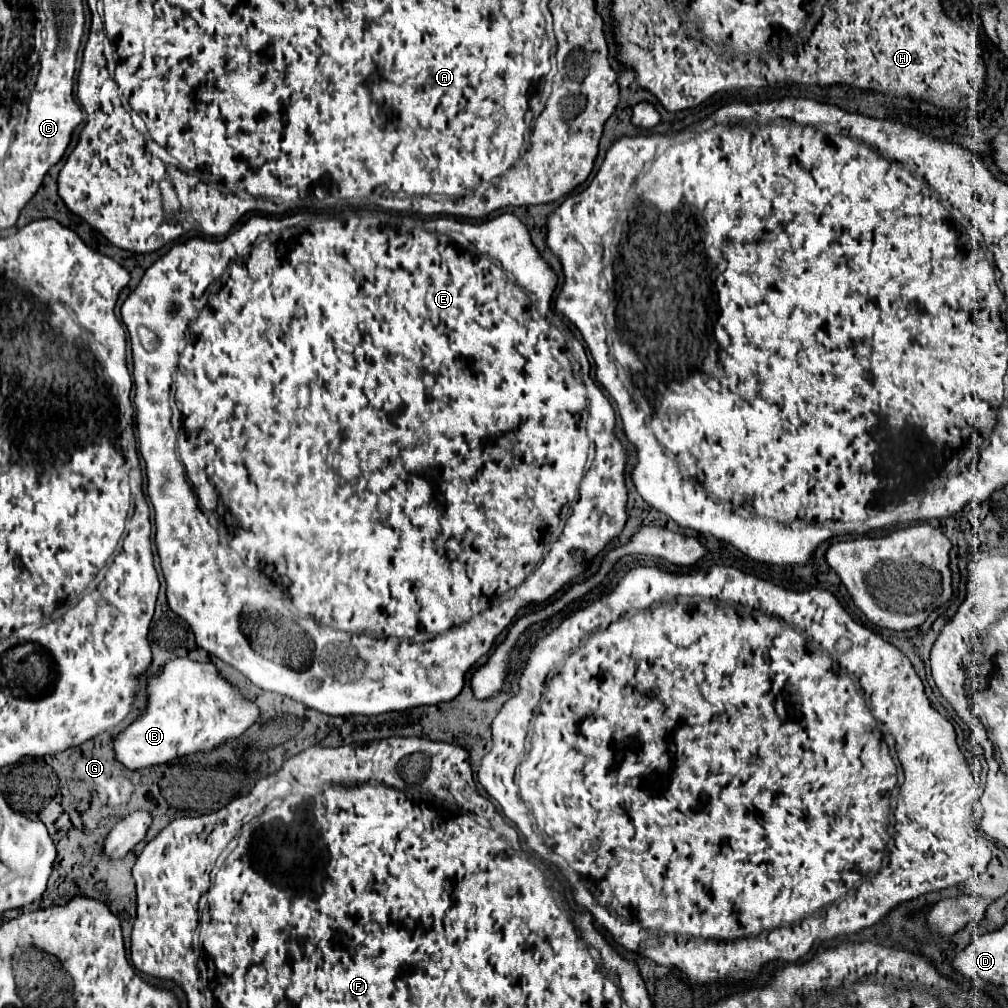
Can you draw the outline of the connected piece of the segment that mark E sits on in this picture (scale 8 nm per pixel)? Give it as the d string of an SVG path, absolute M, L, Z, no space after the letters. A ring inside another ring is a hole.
M352 210L352 212L348 212L348 214L344 214L344 216L342 216L342 214L340 214L340 216L338 216L338 215L335 215L335 214L328 214L328 213L324 213L324 212L307 212L307 211L306 211L306 212L300 212L300 213L298 213L298 214L294 214L294 215L293 215L293 216L282 216L282 218L274 218L274 216L272 216L272 218L268 218L268 216L250 216L250 218L248 218L248 220L246 220L246 222L244 222L244 224L242 224L242 226L240 226L240 228L236 228L236 230L234 230L234 232L230 232L230 234L228 234L228 236L224 236L224 238L216 238L216 240L204 240L204 238L190 238L190 240L186 240L186 242L182 242L182 244L174 244L174 246L172 246L172 248L170 248L170 250L168 250L168 252L166 252L166 254L164 254L164 256L162 256L162 258L158 258L158 260L156 260L156 262L154 262L154 264L152 264L152 266L150 266L150 268L148 268L148 270L146 270L146 274L144 274L144 278L142 278L142 280L140 280L140 284L138 284L138 286L136 286L136 290L132 290L132 292L130 292L130 296L128 296L128 298L126 298L126 300L124 300L124 304L122 304L122 306L121 306L121 308L120 308L120 316L121 316L121 321L122 321L122 323L123 323L123 324L124 324L124 325L125 325L125 327L126 327L126 328L128 328L128 334L129 334L129 338L130 338L130 342L131 342L131 349L132 349L132 355L133 355L133 366L134 366L134 380L136 380L136 398L134 398L134 404L136 404L136 430L138 430L138 442L140 442L140 454L142 454L142 458L143 458L143 459L144 459L144 462L145 462L145 463L146 463L146 476L147 476L147 480L148 480L148 488L147 488L147 494L148 494L148 496L150 496L150 502L152 502L152 506L154 506L154 510L156 510L156 548L158 548L158 556L160 556L160 568L162 568L162 572L164 572L164 578L166 578L166 596L168 596L168 604L170 604L170 608L172 608L172 610L174 610L174 612L176 612L176 614L178 614L178 616L180 616L180 618L184 618L184 620L186 620L186 622L188 622L188 626L190 626L190 628L192 628L192 632L194 632L194 636L196 636L196 644L198 644L198 646L200 646L200 648L204 648L204 650L206 650L206 652L210 652L210 654L214 654L214 656L218 656L218 658L220 658L220 660L224 660L224 662L226 662L226 664L230 664L230 666L234 666L234 668L236 668L236 670L238 670L238 672L242 672L242 674L244 674L244 676L246 676L246 678L248 678L248 680L250 680L250 682L252 682L252 684L256 684L256 686L260 686L260 688L262 688L262 690L268 690L268 692L276 692L276 694L282 694L282 696L288 696L288 698L292 698L292 700L298 700L298 702L302 702L302 704L306 704L306 706L310 706L310 708L314 708L314 710L318 710L318 712L324 712L324 714L332 714L332 716L346 716L346 714L364 714L364 716L376 716L376 714L386 714L386 712L398 712L398 710L406 710L406 708L416 708L416 706L426 706L426 704L438 704L438 702L448 702L448 700L452 700L452 698L456 698L456 696L458 696L458 694L460 694L460 690L462 690L462 686L464 686L464 674L466 674L466 672L468 672L468 668L470 668L470 666L472 666L472 664L474 664L474 662L476 662L476 660L478 660L478 658L480 658L480 656L484 656L484 654L486 654L486 652L488 652L488 650L490 650L490 648L492 648L492 642L494 642L494 640L496 640L496 636L498 636L498 634L500 634L500 632L502 632L502 630L506 630L506 628L508 628L508 626L510 626L510 624L512 624L512 622L514 622L514 618L516 618L516 614L518 614L518 610L520 610L520 608L526 608L526 606L528 606L528 604L530 604L530 602L544 602L544 600L548 600L548 598L550 598L550 596L554 596L554 594L556 594L556 592L558 592L558 590L560 590L560 588L562 588L562 586L566 586L566 584L568 584L568 582L570 582L570 580L574 580L574 578L576 578L576 576L580 576L580 574L582 574L582 572L584 572L584 570L586 570L586 566L588 566L588 560L590 560L590 558L594 558L594 556L596 556L596 554L598 554L598 552L600 552L600 550L604 550L604 548L606 548L606 546L608 546L608 544L610 544L610 542L612 542L612 540L614 540L614 538L616 538L616 536L618 536L618 534L620 534L620 532L622 532L622 528L624 528L624 522L626 522L626 494L628 494L628 492L626 492L626 484L624 484L624 468L626 468L626 450L624 450L624 446L622 446L622 444L620 444L620 442L618 442L618 440L616 440L616 438L614 438L614 422L616 422L616 418L614 418L614 410L612 410L612 404L610 404L610 400L608 400L608 398L606 398L606 394L604 394L604 392L602 392L602 388L598 388L598 384L596 384L596 382L594 382L594 380L592 380L592 378L590 378L590 362L588 362L588 358L586 358L586 350L584 350L584 344L582 344L582 341L581 341L581 340L578 340L578 338L577 338L577 337L576 337L576 336L575 336L575 335L574 335L574 334L573 334L573 332L572 332L572 331L571 331L571 330L570 330L570 329L569 329L569 328L568 328L568 326L567 326L567 325L566 325L566 324L565 324L565 323L564 323L564 322L563 322L563 320L562 320L562 318L558 318L558 316L556 316L556 314L554 314L554 312L552 312L552 308L550 308L550 306L552 306L552 302L550 302L550 300L552 300L552 294L554 294L554 290L556 290L556 284L558 284L558 276L556 276L556 272L554 272L554 270L552 270L552 268L550 268L550 266L548 266L548 264L546 264L546 260L544 260L544 258L542 258L542 256L540 256L540 252L538 252L538 248L536 248L536 246L534 246L534 244L532 244L532 238L530 238L530 232L528 232L528 228L526 228L526 226L524 226L524 224L522 224L522 222L520 222L520 220L518 220L518 218L516 218L516 216L514 216L514 214L500 214L500 216L496 216L496 218L490 218L490 220L482 220L482 222L468 222L468 220L457 220L457 218L455 218L455 217L452 217L452 216L451 216L451 217L449 217L449 216L446 216L446 215L438 215L438 217L437 217L437 218L418 218L418 216L398 216L398 214L390 214L390 212L382 212L382 210L372 210L372 212L370 212L370 210ZM189 326L190 326L190 342L188 342L188 344L186 344L186 348L184 348L184 352L182 352L182 347L183 347L183 345L184 345L184 342L183 342L183 338L184 338L184 337L185 337L185 335L186 335L186 334L187 334L187 331L188 331L188 328L189 328ZM176 368L177 368L177 371L176 371L176 375L175 375L175 386L176 386L176 393L175 393L175 403L176 403L176 406L178 406L178 410L179 410L179 413L180 413L180 420L182 420L182 428L180 428L180 433L179 433L179 434L178 434L178 450L180 450L180 458L182 458L182 462L184 462L184 468L186 468L186 472L184 472L184 470L182 470L182 462L180 462L180 460L178 460L178 456L176 456L176 432L174 432L174 428L172 428L172 408L170 408L170 384L172 384L172 378L174 378L174 370L176 370ZM560 522L562 522L562 524L564 524L564 526L562 526L562 534L560 534L560 536L558 536L558 532L556 532L556 530L558 530L558 528L560 528ZM552 532L556 532L556 534L554 534L554 536L556 536L556 540L554 540L554 542L552 542L552 544L550 544L550 534L552 534ZM266 612L268 612L268 616L270 616L270 622L268 622L268 624L266 624L266 622L260 622L260 616L262 616L262 618L264 618L264 614L266 614ZM418 634L422 634L422 636L426 636L426 640L424 640L424 642L418 642L418 640L412 640L412 638L414 638L414 636L418 636Z

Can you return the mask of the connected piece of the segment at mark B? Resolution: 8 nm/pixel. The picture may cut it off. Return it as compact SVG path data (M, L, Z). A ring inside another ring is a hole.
M174 658L166 662L158 674L148 676L146 694L148 694L148 702L144 712L112 740L116 760L122 762L132 772L140 768L156 766L156 764L166 764L180 756L188 756L196 752L212 752L224 742L240 742L242 734L260 718L260 708L248 698L244 698L234 684L222 678L212 662L194 662L188 658Z

